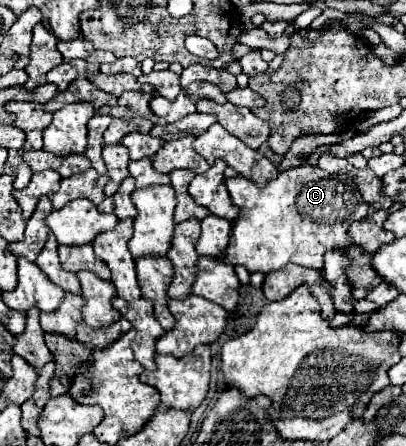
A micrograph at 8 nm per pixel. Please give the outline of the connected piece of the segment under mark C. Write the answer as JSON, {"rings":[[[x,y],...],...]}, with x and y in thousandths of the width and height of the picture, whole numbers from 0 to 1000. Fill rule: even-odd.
{"rings":[[[771,370],[707,379],[682,401],[638,415],[599,392],[554,401],[569,451],[594,469],[574,496],[564,549],[549,585],[564,594],[599,594],[613,612],[667,612],[707,590],[741,599],[796,603],[796,572],[805,563],[850,563],[860,545],[860,509],[899,491],[904,455],[879,415],[850,388],[805,388]]]}

